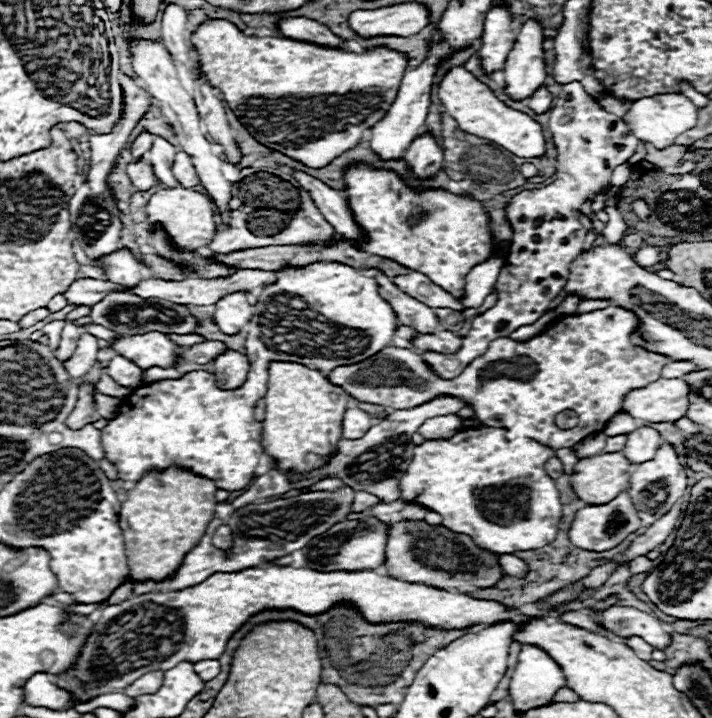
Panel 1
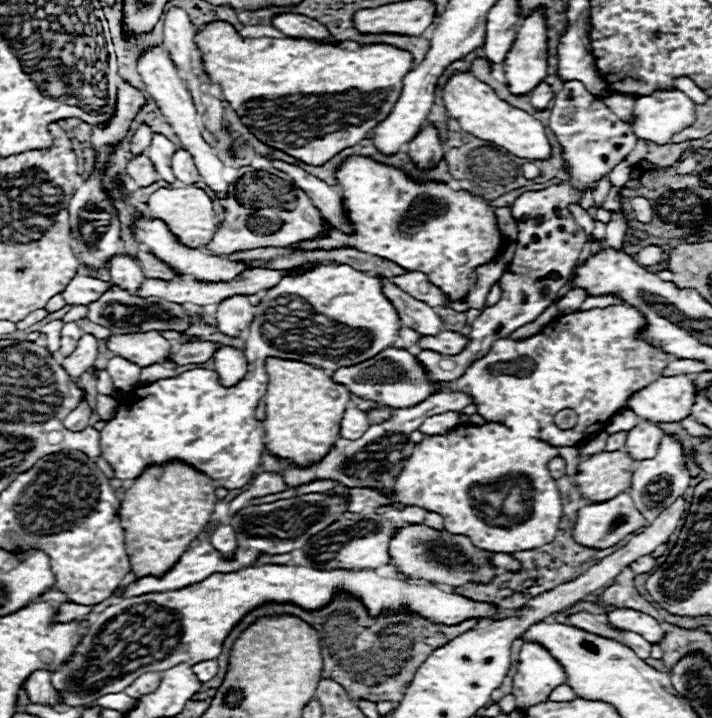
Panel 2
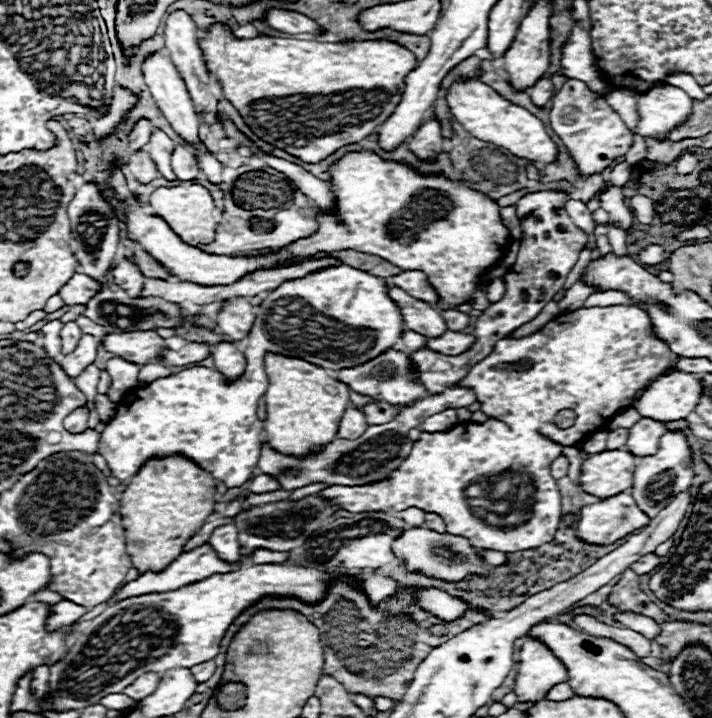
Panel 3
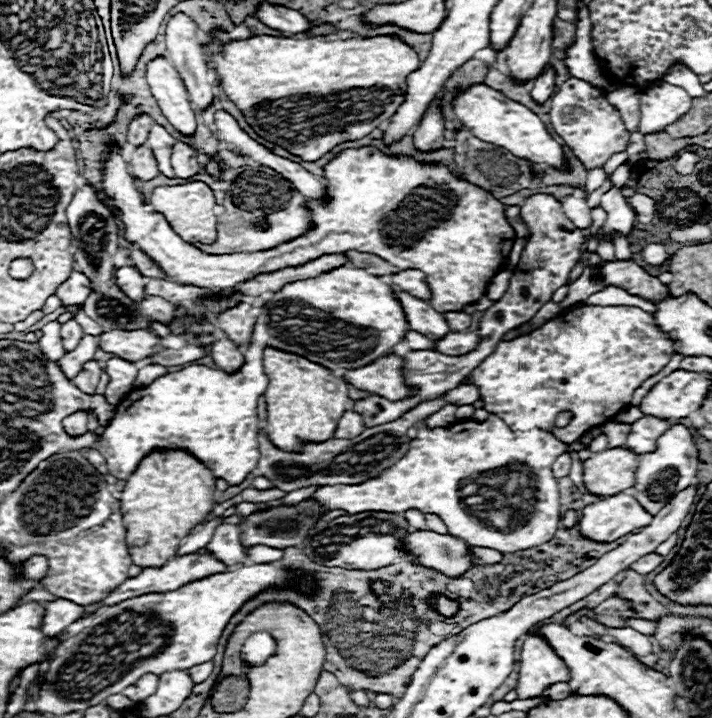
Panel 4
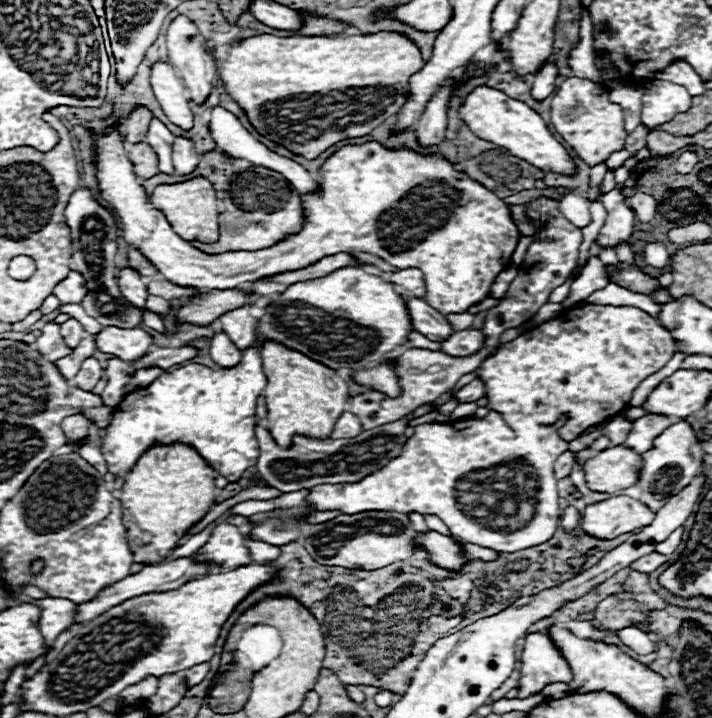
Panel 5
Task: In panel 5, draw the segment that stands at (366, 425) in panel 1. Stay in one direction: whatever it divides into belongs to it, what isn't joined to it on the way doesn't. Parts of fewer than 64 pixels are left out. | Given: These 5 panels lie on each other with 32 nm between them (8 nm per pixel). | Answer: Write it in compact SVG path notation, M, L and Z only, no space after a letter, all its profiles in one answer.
M344 412L338 418L330 438L350 438L350 436L358 436L358 432L362 432L362 422L358 420L358 416L352 412Z

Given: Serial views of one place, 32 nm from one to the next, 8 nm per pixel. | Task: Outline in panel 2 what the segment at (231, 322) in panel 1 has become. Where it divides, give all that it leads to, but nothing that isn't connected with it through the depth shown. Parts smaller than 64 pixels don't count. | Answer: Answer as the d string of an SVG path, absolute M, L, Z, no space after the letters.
M230 296L218 304L216 324L226 336L240 336L244 328L252 322L252 304L246 296Z

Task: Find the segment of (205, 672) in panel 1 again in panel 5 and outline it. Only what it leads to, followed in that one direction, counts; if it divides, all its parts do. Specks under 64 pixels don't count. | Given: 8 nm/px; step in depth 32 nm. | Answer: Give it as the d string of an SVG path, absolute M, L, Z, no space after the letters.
M204 662L204 664L196 664L196 666L188 668L188 670L184 670L184 676L186 676L190 686L196 686L198 682L202 682L206 678L208 672L210 672L210 664Z

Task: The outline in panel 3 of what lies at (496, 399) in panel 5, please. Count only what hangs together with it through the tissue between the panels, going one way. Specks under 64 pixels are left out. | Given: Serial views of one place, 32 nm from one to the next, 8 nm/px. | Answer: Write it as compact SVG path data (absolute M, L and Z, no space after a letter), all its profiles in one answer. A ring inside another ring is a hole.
M606 306L606 308L580 308L574 312L560 314L548 322L542 330L526 338L502 338L494 344L490 356L480 360L470 368L470 372L456 384L472 388L476 400L480 402L480 412L488 418L498 418L508 424L512 430L538 432L556 444L574 446L586 434L602 430L606 422L630 406L632 396L644 388L648 382L656 380L668 364L674 360L674 354L662 340L652 336L652 322L648 314L636 306ZM560 410L574 410L576 422L572 428L558 428L554 416Z

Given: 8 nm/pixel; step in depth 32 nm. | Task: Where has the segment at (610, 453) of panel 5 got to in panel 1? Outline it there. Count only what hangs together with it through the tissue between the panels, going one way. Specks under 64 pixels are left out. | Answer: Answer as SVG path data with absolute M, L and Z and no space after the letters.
M622 452L584 458L574 466L570 486L584 504L606 504L628 488L634 466Z

